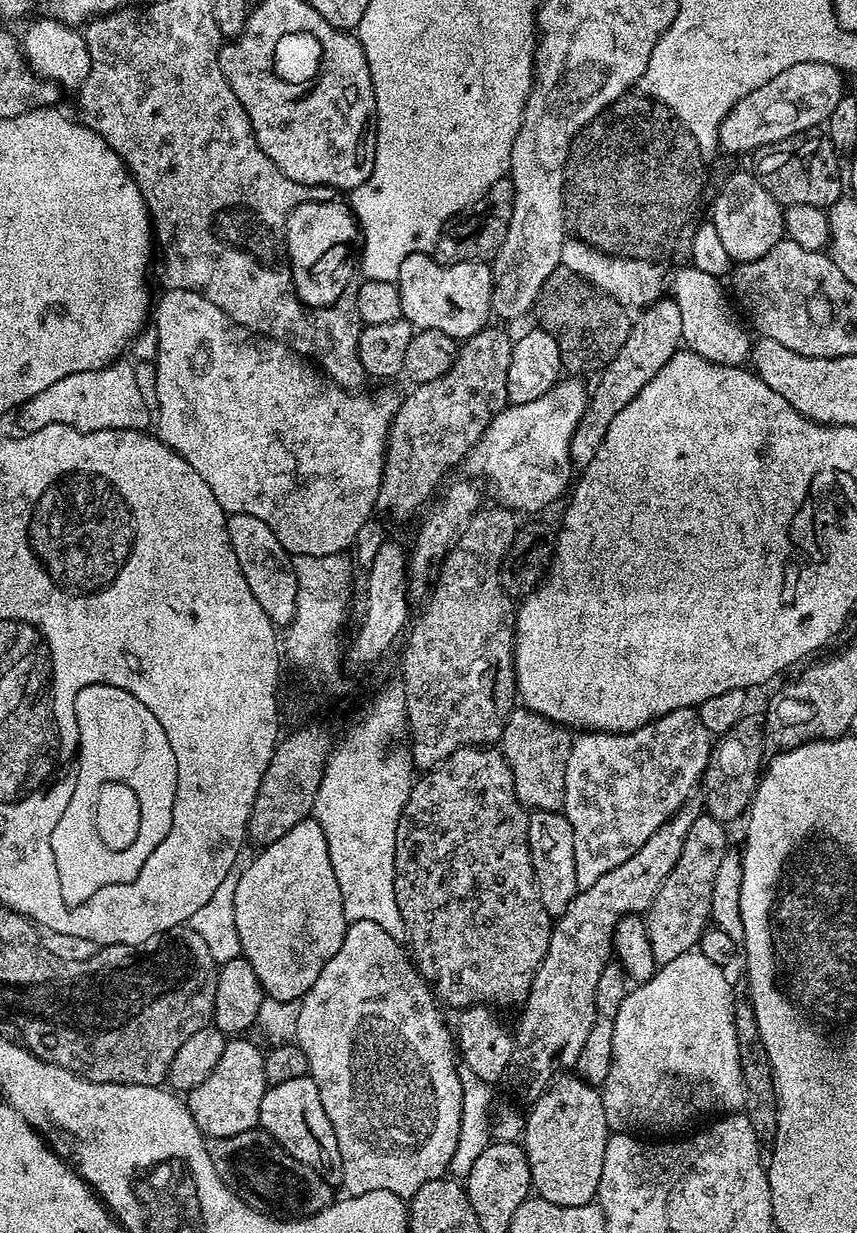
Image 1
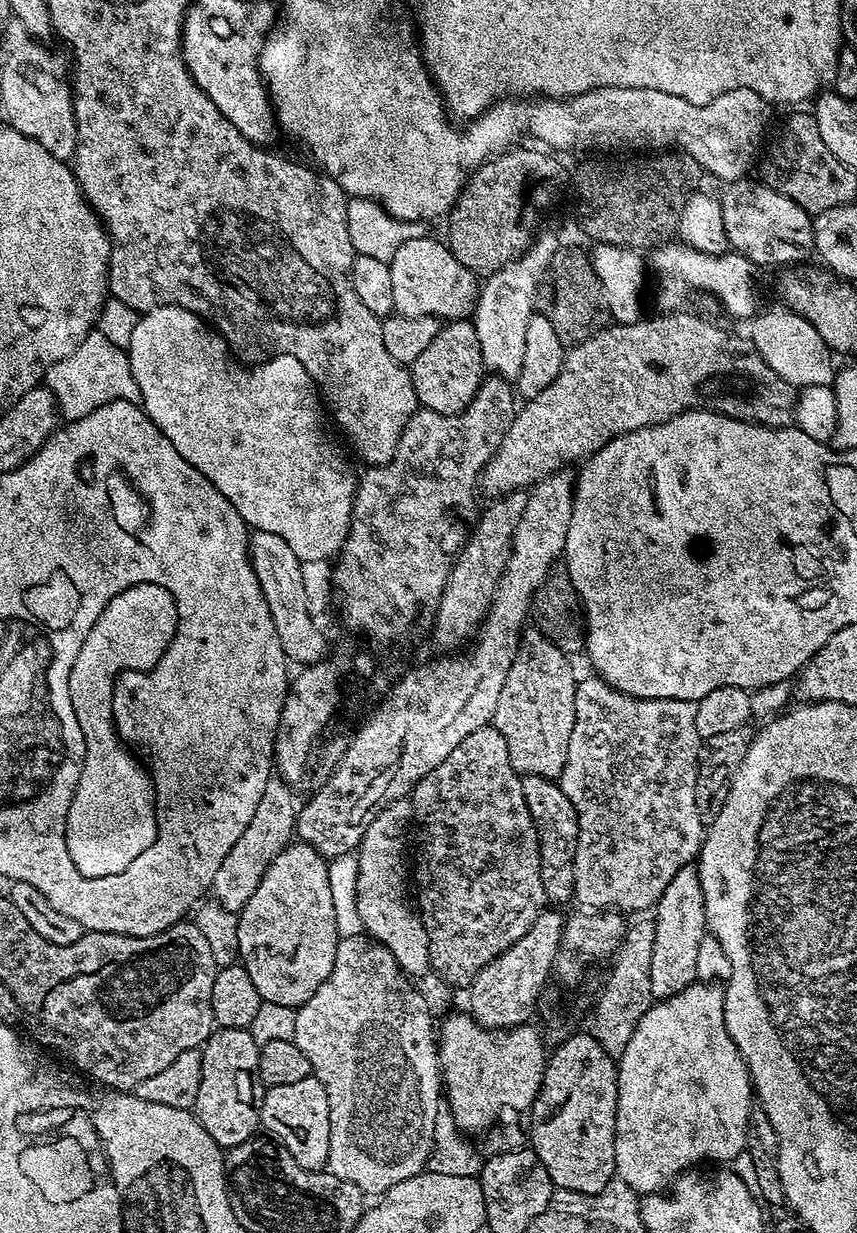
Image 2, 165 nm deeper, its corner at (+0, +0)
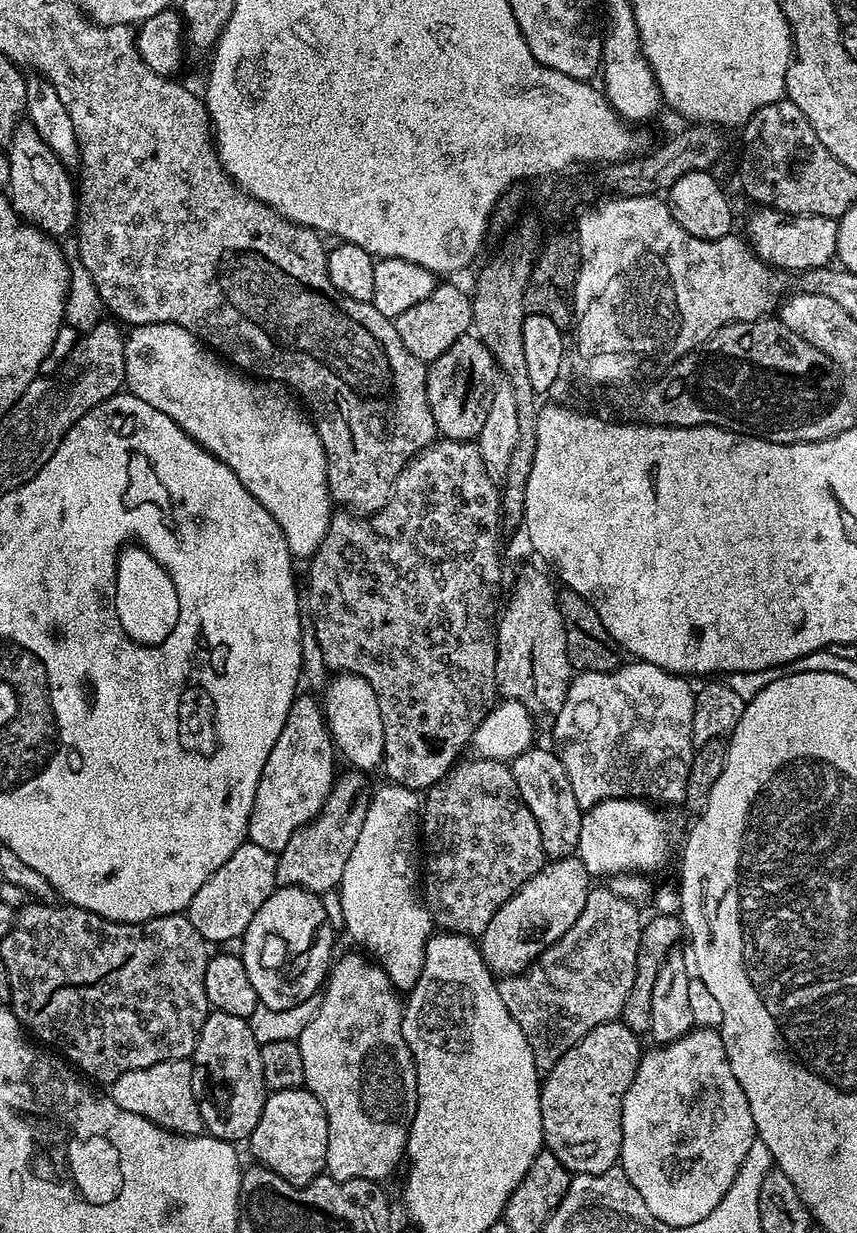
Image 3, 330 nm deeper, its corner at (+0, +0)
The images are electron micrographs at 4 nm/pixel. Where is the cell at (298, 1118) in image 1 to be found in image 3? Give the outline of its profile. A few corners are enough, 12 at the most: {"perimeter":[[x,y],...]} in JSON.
{"perimeter":[[307,1088],[271,1093],[252,1160],[291,1184],[325,1171],[328,1123]]}

